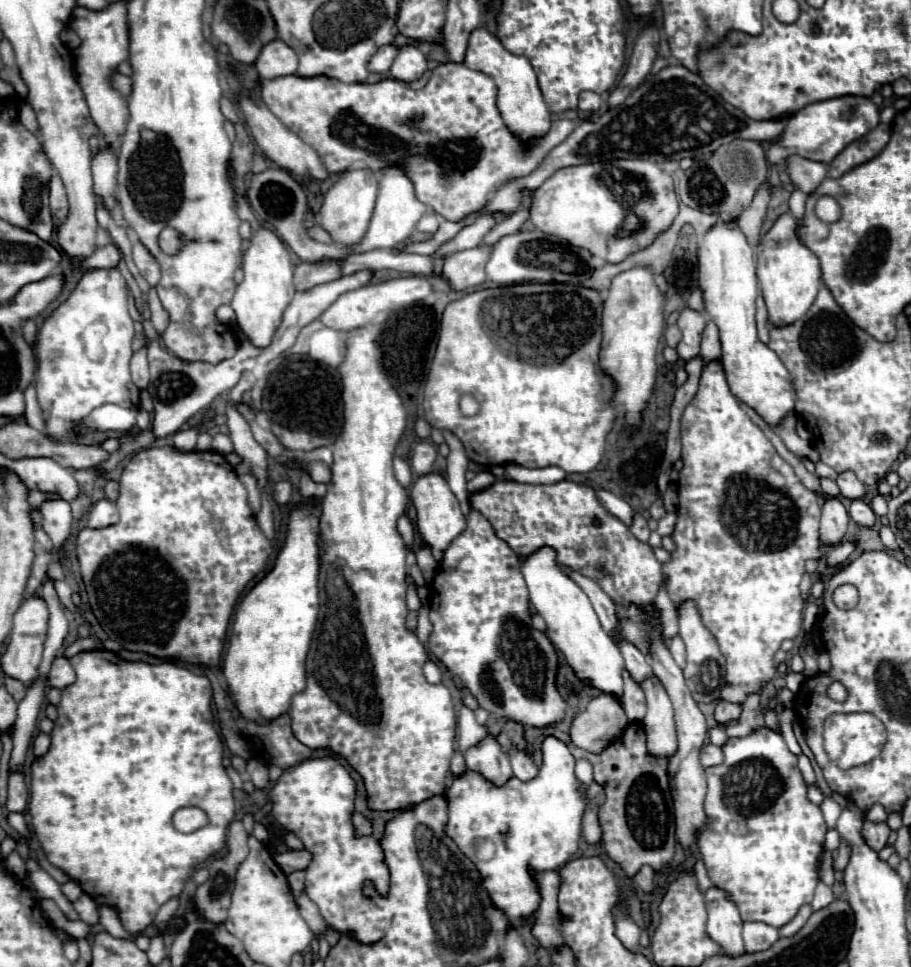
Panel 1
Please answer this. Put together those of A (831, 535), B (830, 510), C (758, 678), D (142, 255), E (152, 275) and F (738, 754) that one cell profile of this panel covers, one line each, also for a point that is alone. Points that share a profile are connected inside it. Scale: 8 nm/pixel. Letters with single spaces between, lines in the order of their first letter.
A B
C
D E
F

